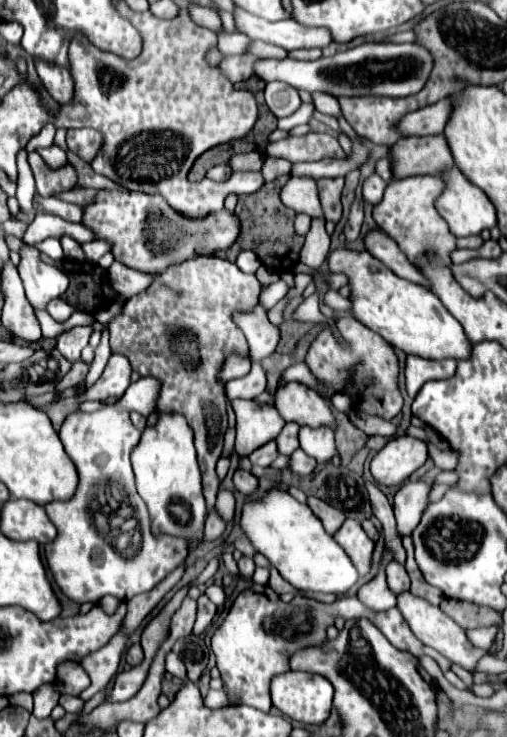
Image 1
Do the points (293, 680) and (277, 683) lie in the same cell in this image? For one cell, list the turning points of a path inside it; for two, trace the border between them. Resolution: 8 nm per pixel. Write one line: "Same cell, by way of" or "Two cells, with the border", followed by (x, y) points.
Same cell, by way of (285, 682)

